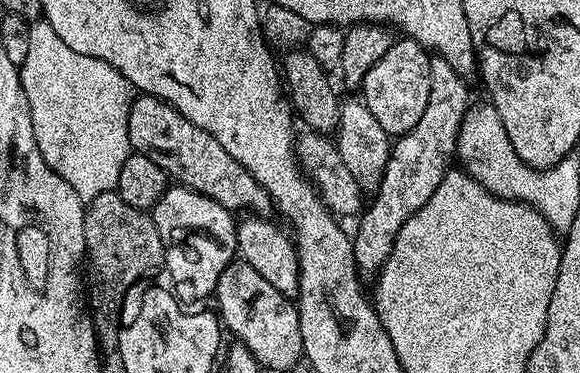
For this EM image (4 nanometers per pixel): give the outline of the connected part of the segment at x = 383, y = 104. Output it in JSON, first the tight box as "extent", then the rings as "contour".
{"extent":[360,37,431,136],"contour":[[[402,37],[394,41],[391,48],[383,55],[383,60],[367,72],[361,82],[360,91],[365,92],[363,101],[371,115],[390,136],[400,136],[411,132],[415,124],[423,117],[427,109],[427,100],[431,97],[431,54],[425,47],[418,44],[413,38]]]}

